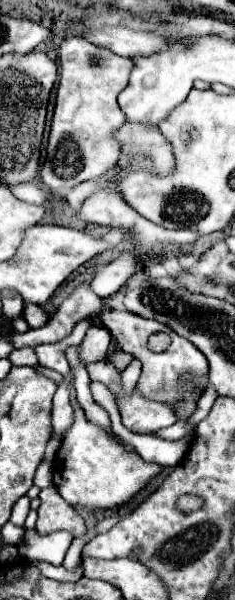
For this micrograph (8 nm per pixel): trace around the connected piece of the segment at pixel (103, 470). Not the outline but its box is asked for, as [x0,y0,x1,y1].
[53,389,165,511]

